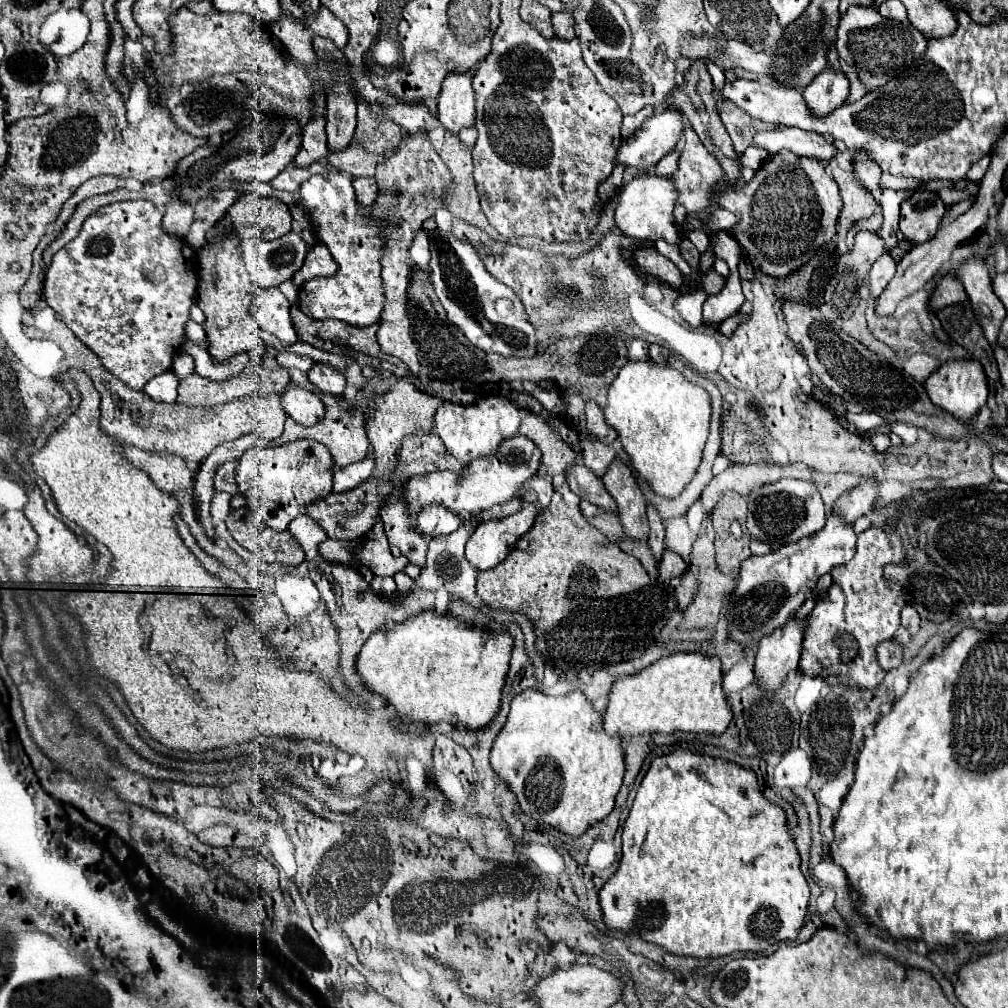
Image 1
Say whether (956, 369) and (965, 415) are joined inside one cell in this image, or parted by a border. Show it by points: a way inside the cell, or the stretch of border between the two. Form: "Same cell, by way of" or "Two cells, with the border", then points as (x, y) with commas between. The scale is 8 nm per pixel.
Same cell, by way of (954, 384)

